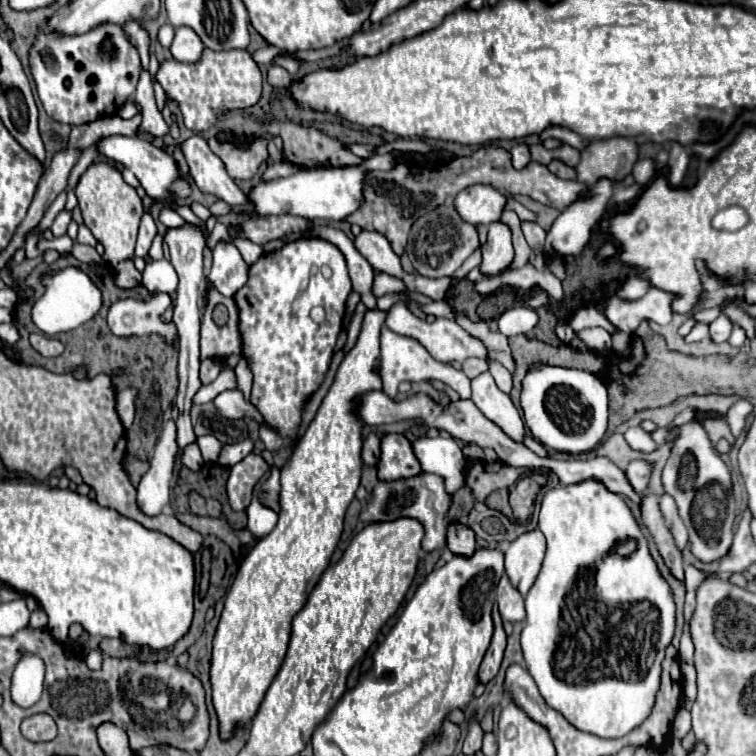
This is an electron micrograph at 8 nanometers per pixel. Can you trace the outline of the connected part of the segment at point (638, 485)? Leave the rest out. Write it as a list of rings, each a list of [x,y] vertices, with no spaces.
[[[635,460],[631,462],[625,470],[625,478],[629,480],[629,484],[633,486],[633,490],[637,494],[643,494],[647,490],[647,484],[649,484],[649,476],[651,476],[651,466],[643,460]]]

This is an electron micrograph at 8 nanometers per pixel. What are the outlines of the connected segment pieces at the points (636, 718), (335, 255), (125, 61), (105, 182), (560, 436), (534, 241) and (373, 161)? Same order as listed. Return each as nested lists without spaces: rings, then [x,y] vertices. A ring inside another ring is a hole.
[[[587,480],[577,486],[557,486],[557,488],[549,490],[541,500],[539,530],[545,534],[547,550],[545,550],[545,560],[543,560],[541,572],[539,572],[533,588],[525,596],[527,618],[525,618],[525,626],[521,632],[521,648],[523,648],[523,658],[527,664],[527,670],[533,676],[533,680],[537,682],[539,692],[545,698],[545,702],[551,708],[555,708],[557,712],[561,712],[577,730],[595,734],[599,738],[621,738],[621,736],[629,734],[633,728],[641,726],[641,722],[653,710],[655,696],[657,696],[659,682],[661,682],[661,662],[663,662],[665,650],[671,644],[673,634],[675,634],[675,602],[673,602],[671,588],[665,582],[665,578],[661,576],[655,560],[651,558],[649,548],[647,548],[647,538],[643,536],[629,506],[623,502],[623,498],[619,494],[605,490],[605,486],[601,486],[595,480]],[[593,596],[597,598],[597,602],[601,602],[605,606],[593,606]]]
[[[301,238],[295,242],[287,242],[283,248],[261,256],[249,268],[247,284],[235,294],[235,302],[241,310],[241,334],[243,334],[243,354],[253,370],[253,390],[251,400],[265,416],[271,428],[277,428],[281,436],[295,436],[301,412],[309,396],[321,386],[333,356],[333,348],[337,342],[337,334],[341,332],[341,322],[345,314],[345,300],[351,292],[351,280],[347,274],[347,264],[331,242],[323,238]],[[323,306],[327,312],[327,324],[319,326],[311,318],[311,308]]]
[[[105,24],[77,38],[41,38],[29,52],[31,74],[45,112],[57,122],[79,126],[101,116],[115,116],[135,94],[141,60],[121,26]]]
[[[99,162],[91,164],[87,172],[81,176],[75,194],[79,198],[79,208],[83,212],[85,226],[93,232],[99,244],[103,244],[105,254],[103,260],[109,266],[117,266],[123,260],[131,260],[135,252],[135,242],[137,242],[137,230],[139,222],[143,216],[143,202],[135,188],[131,188],[123,178],[121,172],[115,170],[113,166]]]
[[[535,364],[523,380],[521,406],[533,438],[549,450],[569,454],[589,452],[607,430],[607,388],[601,378],[585,370]]]
[[[523,222],[521,228],[523,228],[525,240],[527,240],[527,244],[529,244],[531,248],[543,248],[547,232],[545,232],[539,224],[535,224],[535,222]]]
[[[379,154],[373,158],[367,158],[361,168],[369,168],[369,170],[393,170],[395,168],[395,158],[391,154]]]

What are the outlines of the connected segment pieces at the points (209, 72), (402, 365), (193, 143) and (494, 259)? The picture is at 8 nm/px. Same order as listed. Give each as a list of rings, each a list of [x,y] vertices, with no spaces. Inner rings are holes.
[[[205,50],[199,62],[181,64],[177,60],[163,60],[155,74],[155,80],[163,86],[167,100],[179,104],[183,124],[201,134],[213,128],[223,116],[233,110],[245,110],[255,106],[261,98],[263,76],[247,50],[225,50],[213,54],[213,50]]]
[[[381,328],[381,382],[383,382],[383,392],[389,398],[395,398],[397,386],[403,380],[441,380],[447,386],[451,386],[455,392],[459,392],[461,398],[471,398],[471,382],[469,378],[461,372],[455,370],[453,366],[437,362],[417,340],[393,334],[389,328]]]
[[[191,136],[183,142],[183,156],[189,166],[189,174],[205,194],[215,194],[231,206],[245,206],[249,202],[247,194],[225,174],[225,164],[217,154],[213,154],[201,136]]]
[[[501,222],[489,224],[487,242],[481,246],[481,264],[479,270],[485,276],[501,276],[503,270],[511,266],[515,250],[511,244],[511,230]]]

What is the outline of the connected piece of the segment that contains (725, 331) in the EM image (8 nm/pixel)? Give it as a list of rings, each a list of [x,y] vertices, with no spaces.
[[[721,314],[721,316],[717,316],[717,318],[709,324],[709,338],[711,338],[711,342],[715,342],[715,344],[725,342],[725,340],[729,338],[731,330],[733,330],[733,324],[729,322],[727,316]]]

